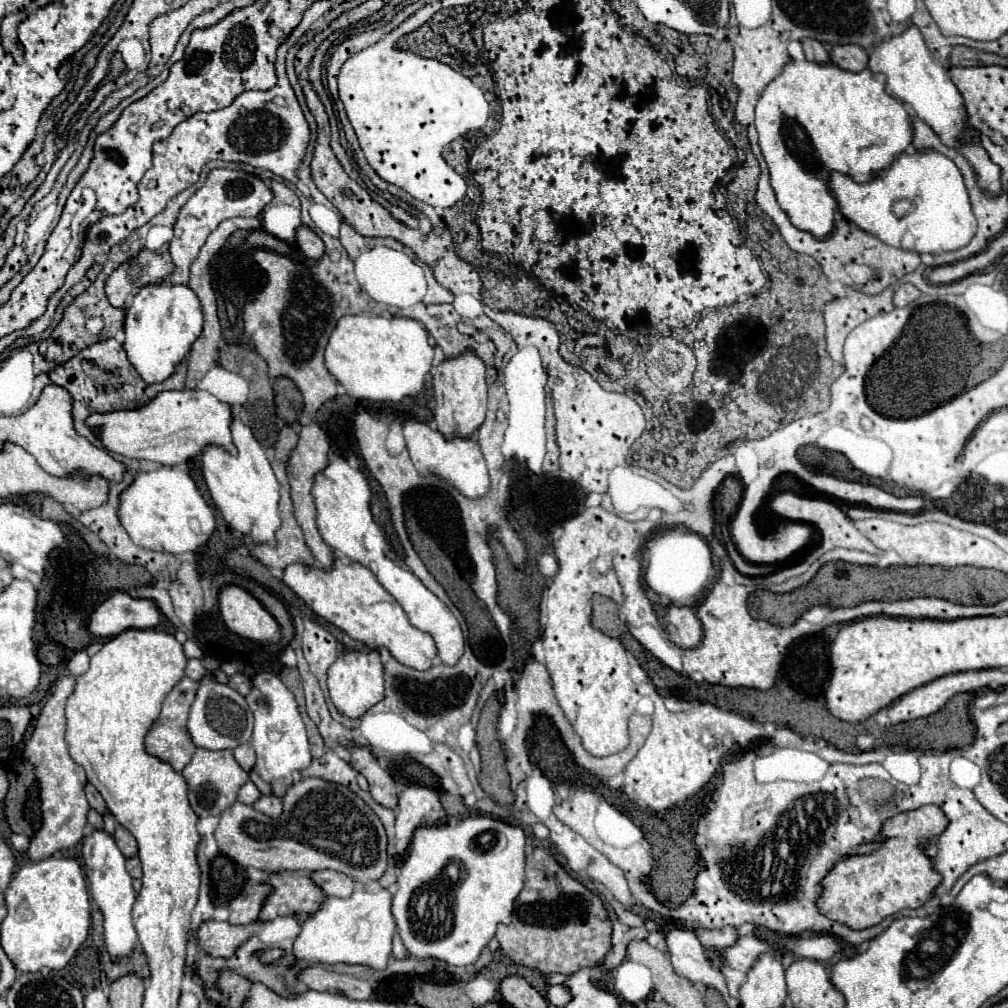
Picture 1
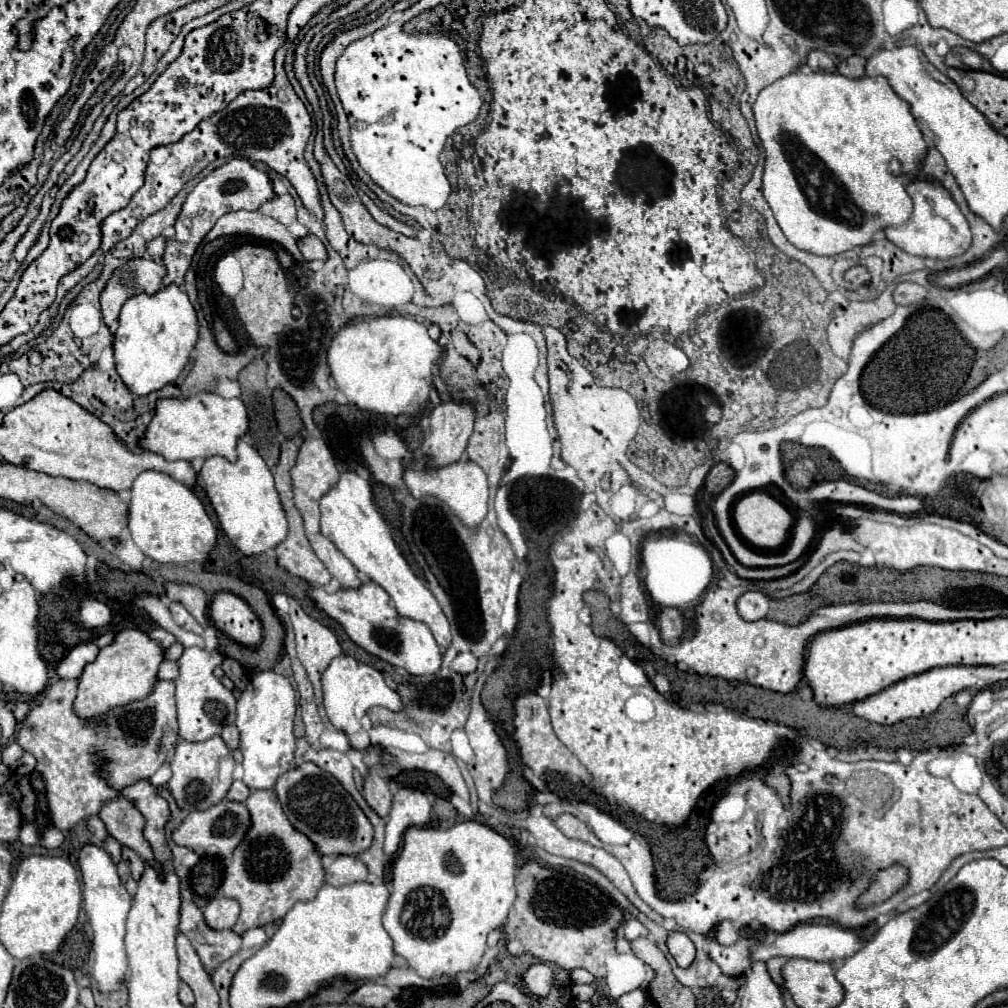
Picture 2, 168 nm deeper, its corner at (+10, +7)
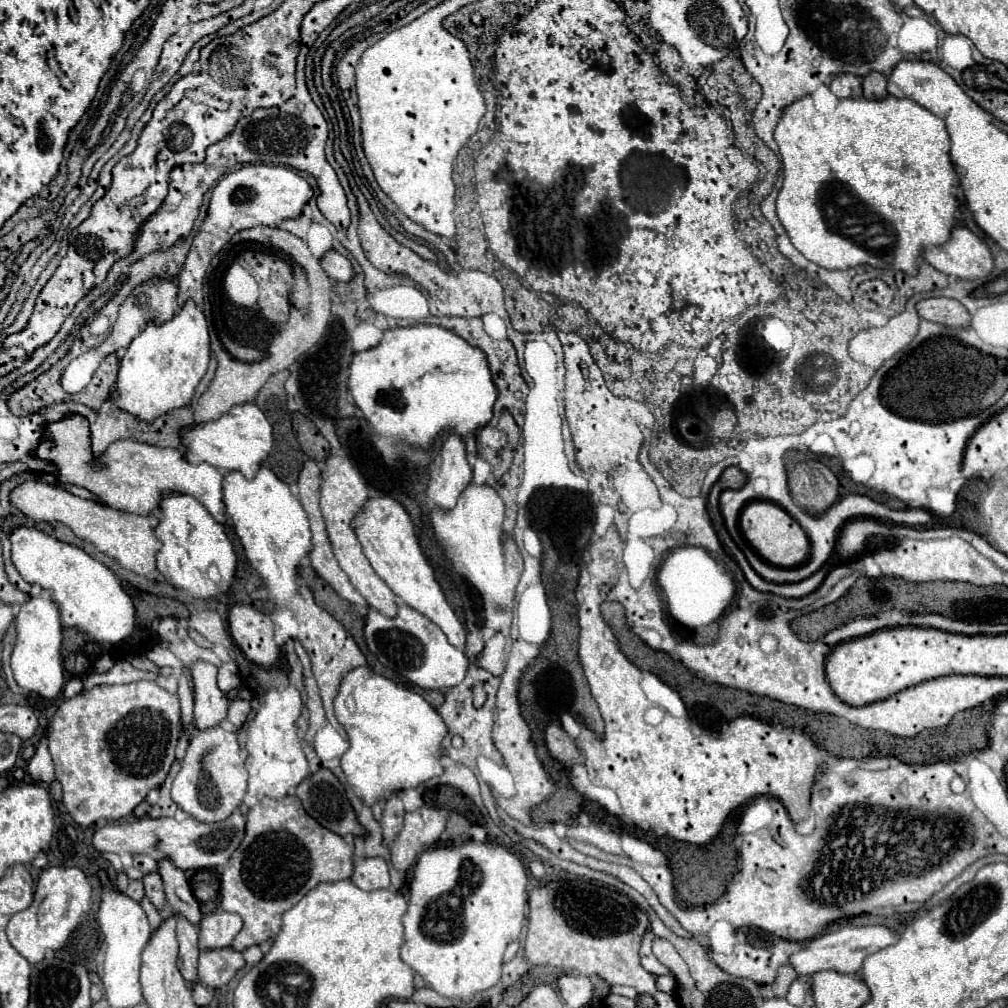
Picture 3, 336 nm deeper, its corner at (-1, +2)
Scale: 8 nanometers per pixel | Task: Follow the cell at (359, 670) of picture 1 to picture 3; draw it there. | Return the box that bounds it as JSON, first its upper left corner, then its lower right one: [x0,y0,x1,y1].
[335,667,449,805]

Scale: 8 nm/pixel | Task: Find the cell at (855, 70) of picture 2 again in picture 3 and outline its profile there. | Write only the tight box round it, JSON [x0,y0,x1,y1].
[863,71,887,99]

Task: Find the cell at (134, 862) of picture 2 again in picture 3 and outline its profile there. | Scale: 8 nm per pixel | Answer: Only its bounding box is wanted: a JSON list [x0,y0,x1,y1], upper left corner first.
[143,873,167,911]

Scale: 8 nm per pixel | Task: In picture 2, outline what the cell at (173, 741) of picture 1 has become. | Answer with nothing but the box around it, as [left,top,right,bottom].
[18,678,178,830]

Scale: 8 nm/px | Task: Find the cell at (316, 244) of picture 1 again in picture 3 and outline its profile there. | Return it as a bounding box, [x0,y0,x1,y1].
[321,251,353,283]

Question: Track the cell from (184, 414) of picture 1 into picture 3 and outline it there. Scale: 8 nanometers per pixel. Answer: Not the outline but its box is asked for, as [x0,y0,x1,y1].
[181,403,273,479]

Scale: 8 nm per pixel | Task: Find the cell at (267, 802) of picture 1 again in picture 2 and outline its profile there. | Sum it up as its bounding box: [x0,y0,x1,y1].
[222,790,326,934]

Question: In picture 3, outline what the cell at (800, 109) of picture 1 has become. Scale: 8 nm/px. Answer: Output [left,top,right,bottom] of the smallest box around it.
[775,95,961,275]

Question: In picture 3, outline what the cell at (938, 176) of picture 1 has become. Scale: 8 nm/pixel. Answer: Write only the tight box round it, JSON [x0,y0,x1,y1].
[923,225,993,281]

